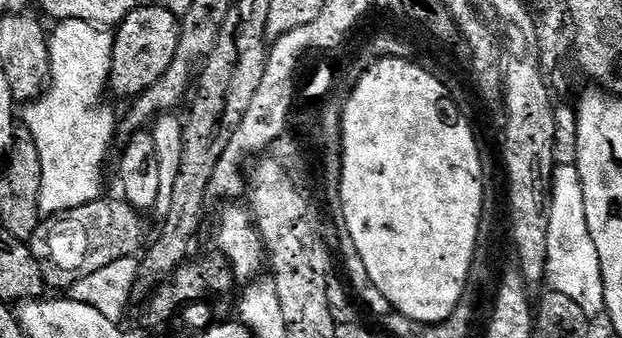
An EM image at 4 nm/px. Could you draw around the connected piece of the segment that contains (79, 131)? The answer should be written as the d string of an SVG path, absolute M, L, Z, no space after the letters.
M70 19L69 21L61 21L55 26L56 30L51 30L48 38L48 50L50 51L50 63L52 64L52 80L44 94L39 100L31 102L27 106L28 109L22 117L23 124L28 125L30 132L34 135L34 142L38 145L40 158L42 159L42 185L40 197L41 214L63 215L69 213L74 207L82 207L91 201L101 200L104 189L104 164L108 161L108 152L112 149L112 140L118 137L118 117L112 114L112 109L108 105L104 105L104 89L109 88L110 78L112 76L112 56L118 52L118 41L115 36L112 37L107 28L94 25L90 21L79 21L78 19Z

